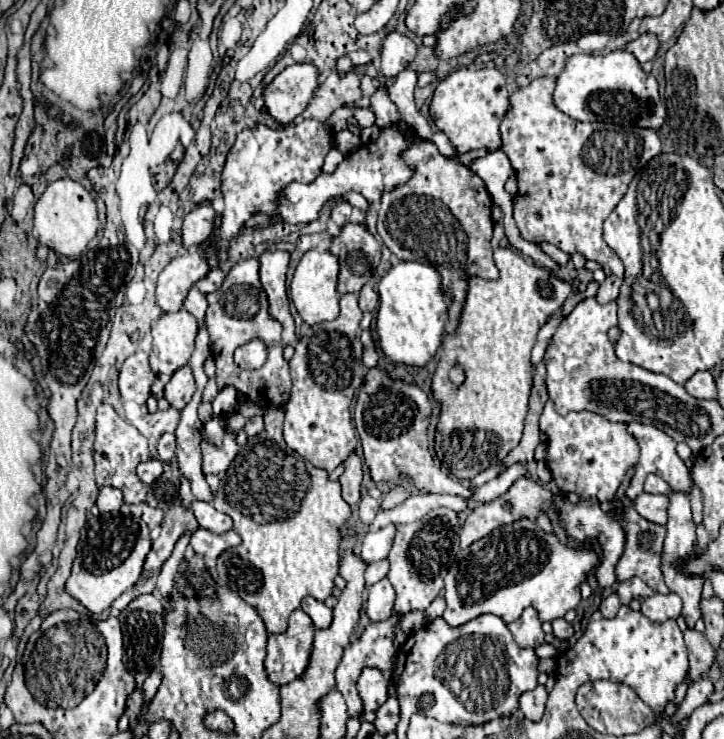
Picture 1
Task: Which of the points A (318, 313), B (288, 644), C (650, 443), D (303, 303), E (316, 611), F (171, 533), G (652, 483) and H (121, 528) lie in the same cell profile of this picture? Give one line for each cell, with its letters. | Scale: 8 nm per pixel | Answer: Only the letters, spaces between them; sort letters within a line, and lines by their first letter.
A D
B
C
E
F
G
H

